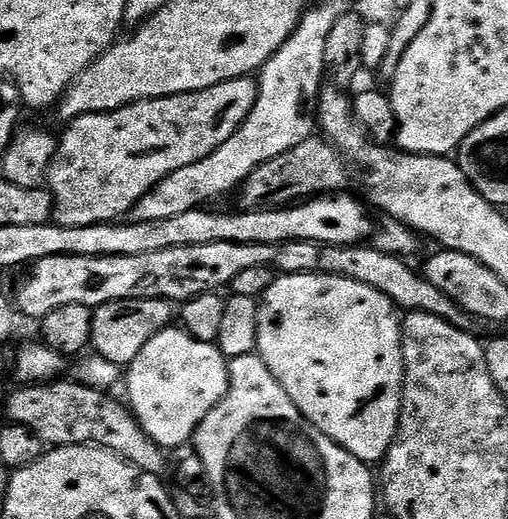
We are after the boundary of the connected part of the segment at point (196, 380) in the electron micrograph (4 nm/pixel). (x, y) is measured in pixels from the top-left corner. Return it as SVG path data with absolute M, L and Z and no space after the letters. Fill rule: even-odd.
M167 328L144 344L140 356L136 356L136 360L125 371L125 384L128 405L138 417L144 432L148 432L148 436L152 436L152 440L156 440L156 444L163 448L185 446L193 439L204 416L212 412L212 408L230 387L228 359L218 351L215 343L196 340L181 328Z

